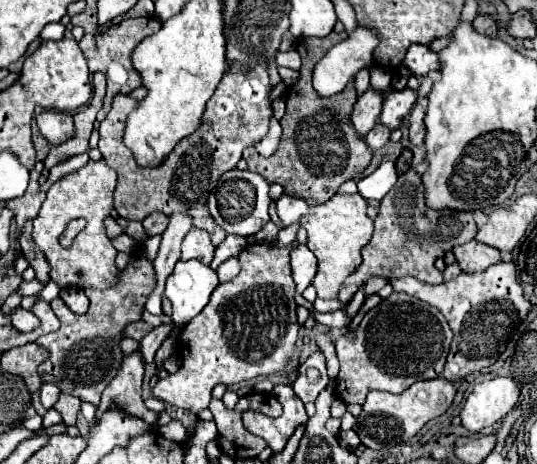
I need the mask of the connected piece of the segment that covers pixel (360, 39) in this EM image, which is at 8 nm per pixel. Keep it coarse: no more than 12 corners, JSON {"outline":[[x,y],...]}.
{"outline":[[357,27],[317,63],[313,87],[339,93],[373,63],[377,33]]}

